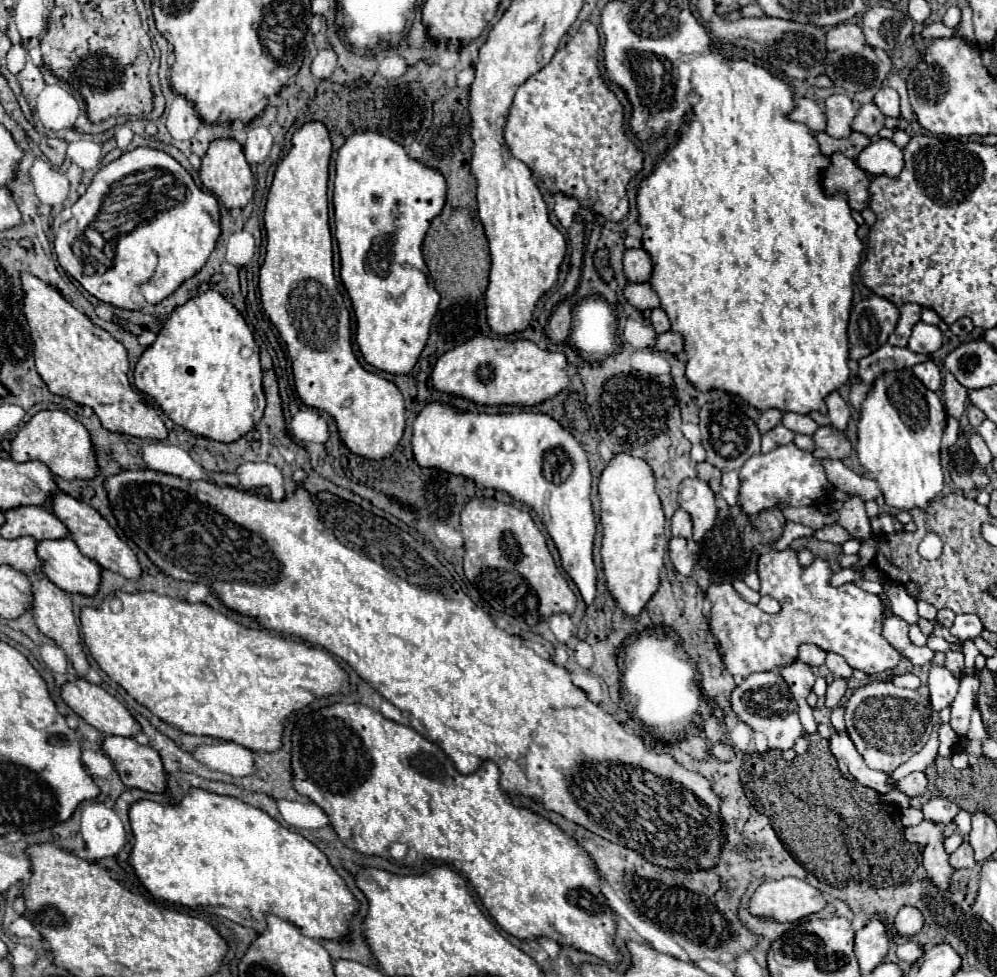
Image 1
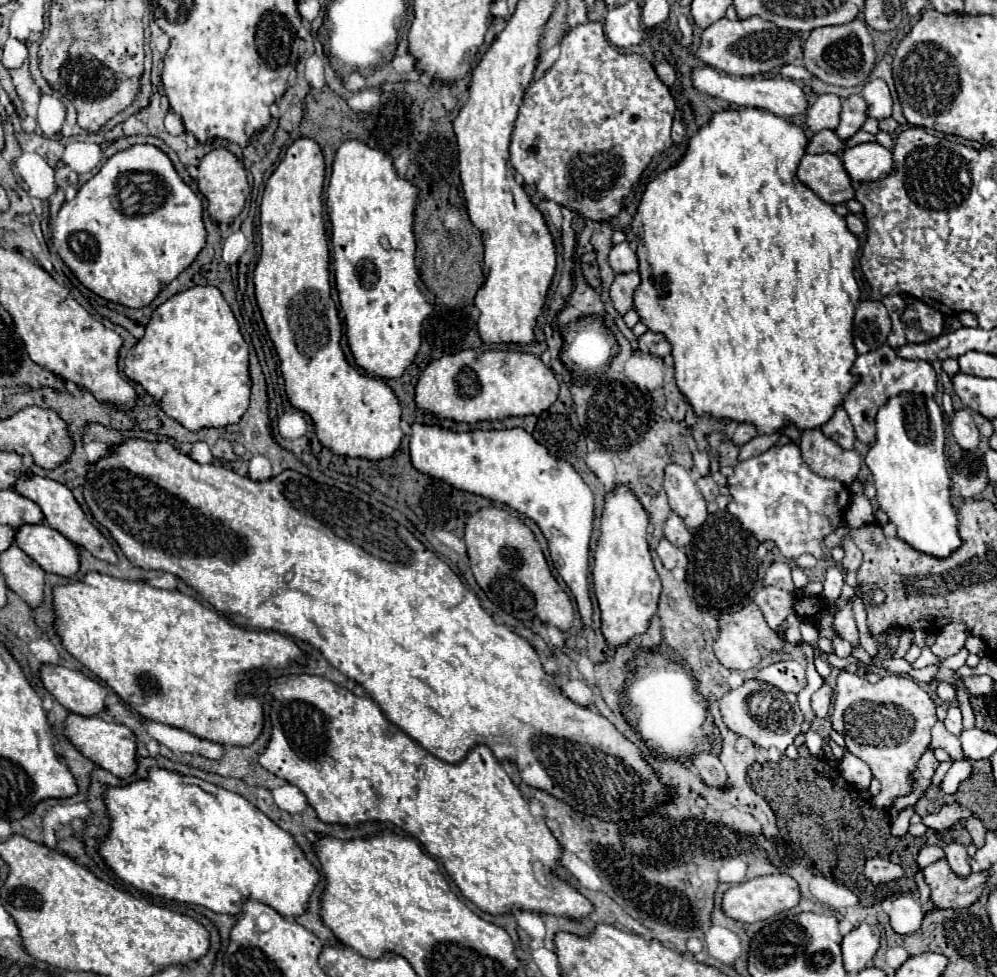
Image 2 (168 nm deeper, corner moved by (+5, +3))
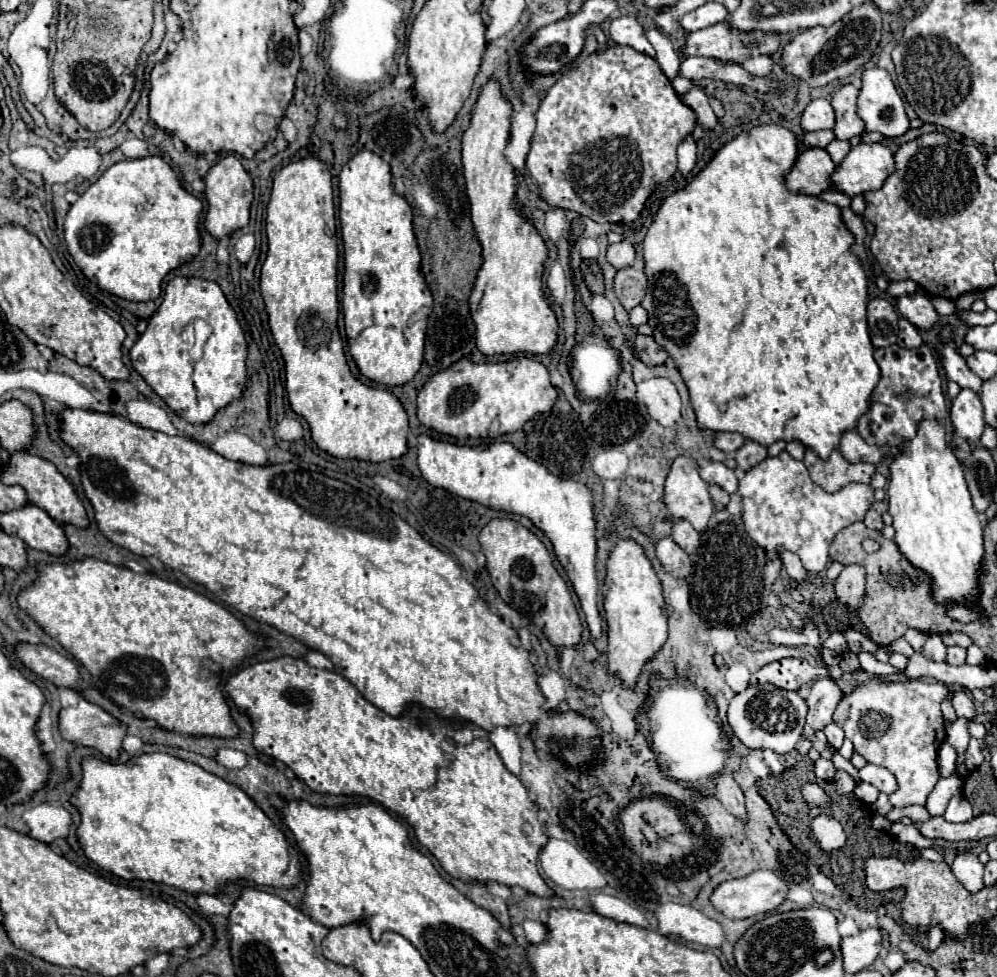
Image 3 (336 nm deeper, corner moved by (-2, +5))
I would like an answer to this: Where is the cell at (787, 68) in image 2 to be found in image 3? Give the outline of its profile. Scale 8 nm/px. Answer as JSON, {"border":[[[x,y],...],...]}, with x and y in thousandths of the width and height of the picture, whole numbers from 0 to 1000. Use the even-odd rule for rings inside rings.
{"border":[[[761,57],[761,59],[751,59],[743,68],[757,78],[771,78],[775,72],[775,61],[771,57]]]}

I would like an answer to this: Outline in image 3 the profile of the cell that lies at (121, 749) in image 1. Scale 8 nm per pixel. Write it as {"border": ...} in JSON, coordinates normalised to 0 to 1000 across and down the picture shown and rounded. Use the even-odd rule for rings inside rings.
{"border":[[[79,714],[77,723],[61,727],[59,749],[73,762],[95,766],[109,778],[117,778],[121,759],[127,753],[127,741],[105,729],[101,723]]]}

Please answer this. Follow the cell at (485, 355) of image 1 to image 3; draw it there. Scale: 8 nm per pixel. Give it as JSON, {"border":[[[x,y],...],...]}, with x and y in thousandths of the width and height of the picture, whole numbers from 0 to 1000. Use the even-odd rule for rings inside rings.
{"border":[[[519,364],[509,371],[484,371],[460,368],[448,379],[442,379],[430,387],[430,391],[418,403],[418,426],[422,434],[456,448],[496,448],[521,440],[535,426],[555,418],[561,401],[551,389],[551,379],[533,364]]]}

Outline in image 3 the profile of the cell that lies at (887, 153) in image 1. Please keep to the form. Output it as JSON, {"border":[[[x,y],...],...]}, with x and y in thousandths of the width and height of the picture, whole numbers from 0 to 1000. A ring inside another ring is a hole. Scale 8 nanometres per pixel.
{"border":[[[864,145],[848,160],[834,186],[838,186],[838,194],[848,197],[850,201],[858,201],[884,192],[890,180],[896,176],[896,156],[888,147]]]}

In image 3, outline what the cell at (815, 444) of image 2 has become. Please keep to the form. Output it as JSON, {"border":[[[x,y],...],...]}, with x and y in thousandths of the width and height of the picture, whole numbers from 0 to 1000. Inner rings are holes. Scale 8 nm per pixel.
{"border":[[[838,459],[829,471],[821,469],[815,461],[807,461],[805,469],[813,491],[825,497],[829,504],[838,504],[852,493],[872,493],[878,485],[878,477],[870,473],[850,473],[848,467]]]}

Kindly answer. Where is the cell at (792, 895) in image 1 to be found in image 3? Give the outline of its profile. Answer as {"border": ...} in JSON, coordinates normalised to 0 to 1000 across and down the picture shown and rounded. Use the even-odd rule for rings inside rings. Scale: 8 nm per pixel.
{"border":[[[759,890],[747,899],[737,899],[721,905],[713,915],[713,925],[729,940],[753,940],[759,936],[769,936],[779,931],[787,923],[789,913],[791,909],[785,899],[777,897],[773,890]]]}

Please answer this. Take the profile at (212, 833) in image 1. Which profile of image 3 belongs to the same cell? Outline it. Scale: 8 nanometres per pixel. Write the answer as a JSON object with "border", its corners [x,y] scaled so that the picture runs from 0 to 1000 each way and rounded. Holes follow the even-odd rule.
{"border":[[[143,772],[137,776],[131,776],[125,782],[111,782],[111,780],[103,780],[99,776],[85,776],[83,778],[83,798],[79,802],[77,813],[73,815],[73,823],[77,825],[79,833],[81,833],[81,843],[77,847],[77,856],[79,862],[87,874],[89,880],[93,880],[95,884],[99,884],[103,890],[125,899],[125,901],[151,901],[151,903],[159,903],[159,905],[168,905],[174,907],[178,911],[190,913],[190,915],[210,915],[210,917],[218,917],[224,915],[228,911],[230,905],[236,905],[240,901],[250,901],[256,903],[260,907],[274,907],[274,909],[296,909],[298,905],[302,905],[304,901],[304,886],[300,880],[300,872],[288,862],[286,854],[266,835],[266,831],[236,802],[226,800],[224,796],[206,790],[202,784],[196,784],[194,780],[186,780],[180,778],[176,774],[170,772]]]}

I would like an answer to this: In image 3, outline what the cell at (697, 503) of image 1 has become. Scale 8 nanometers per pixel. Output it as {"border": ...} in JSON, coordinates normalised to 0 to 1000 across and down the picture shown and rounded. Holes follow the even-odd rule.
{"border":[[[681,467],[673,475],[667,493],[667,516],[675,530],[691,532],[697,542],[707,542],[715,526],[711,495],[703,491],[695,469]]]}

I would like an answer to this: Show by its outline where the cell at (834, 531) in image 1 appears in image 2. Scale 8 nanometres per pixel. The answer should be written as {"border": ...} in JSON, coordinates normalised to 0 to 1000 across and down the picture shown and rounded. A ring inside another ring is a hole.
{"border":[[[730,522],[712,526],[710,532],[698,542],[694,555],[688,559],[688,596],[700,622],[704,626],[712,626],[714,631],[722,631],[726,624],[738,624],[744,620],[752,612],[758,598],[758,582],[776,560],[777,557],[772,554],[758,555]]]}

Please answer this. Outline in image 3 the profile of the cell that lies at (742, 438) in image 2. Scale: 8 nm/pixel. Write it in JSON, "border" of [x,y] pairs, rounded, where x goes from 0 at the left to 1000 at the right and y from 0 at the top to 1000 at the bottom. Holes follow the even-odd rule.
{"border":[[[721,442],[717,456],[725,463],[737,463],[747,454],[747,450],[749,448],[745,444],[739,444],[739,442]]]}

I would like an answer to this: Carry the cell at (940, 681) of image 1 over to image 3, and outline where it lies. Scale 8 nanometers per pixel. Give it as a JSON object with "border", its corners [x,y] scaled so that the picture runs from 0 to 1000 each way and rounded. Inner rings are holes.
{"border":[[[958,706],[956,714],[954,714],[954,721],[956,721],[960,733],[966,733],[966,735],[976,735],[978,733],[976,716],[968,706]]]}

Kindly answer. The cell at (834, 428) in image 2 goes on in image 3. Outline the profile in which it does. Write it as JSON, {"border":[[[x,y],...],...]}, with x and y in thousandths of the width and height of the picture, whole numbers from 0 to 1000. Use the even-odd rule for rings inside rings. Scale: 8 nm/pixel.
{"border":[[[848,440],[844,444],[844,452],[842,452],[842,461],[846,463],[846,467],[852,473],[864,473],[870,471],[874,475],[880,475],[884,471],[884,467],[888,465],[898,465],[900,459],[880,459],[880,456],[872,456],[860,440]]]}

